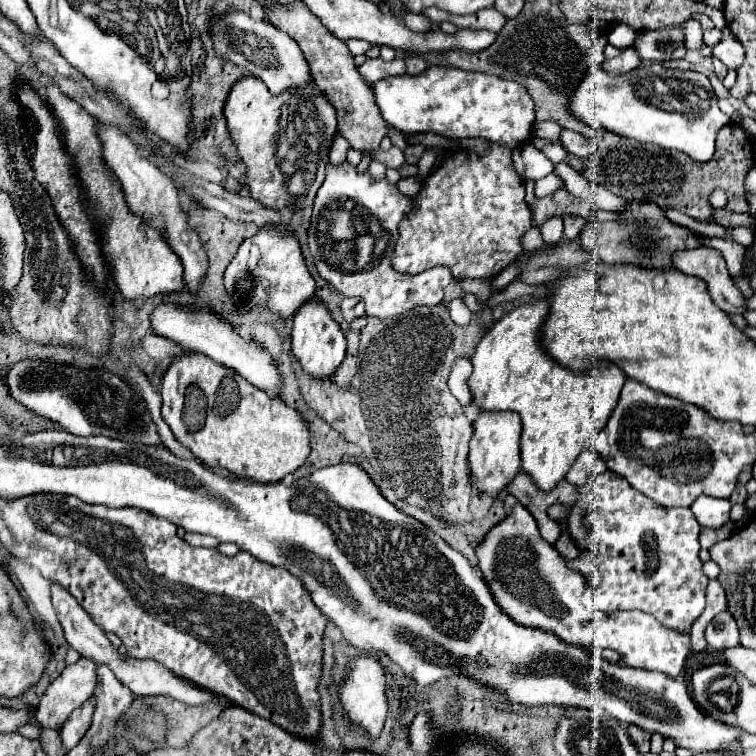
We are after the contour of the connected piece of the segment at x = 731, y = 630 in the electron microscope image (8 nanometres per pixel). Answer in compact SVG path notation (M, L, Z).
M729 610L717 614L705 630L705 640L711 650L723 650L739 644L739 628Z

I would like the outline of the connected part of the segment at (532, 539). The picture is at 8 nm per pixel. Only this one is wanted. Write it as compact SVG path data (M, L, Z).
M515 504L511 514L485 534L475 548L475 556L495 604L515 624L553 632L567 644L579 644L595 654L605 648L617 650L623 654L623 664L631 668L659 670L673 678L681 672L683 660L691 650L689 634L663 628L663 624L643 612L603 614L587 610L583 606L587 580L567 568L565 558L541 538L535 518L521 504Z

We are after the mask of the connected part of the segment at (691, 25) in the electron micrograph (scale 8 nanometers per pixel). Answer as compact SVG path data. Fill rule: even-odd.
M687 20L683 24L683 44L687 50L699 50L703 46L703 30L697 20Z

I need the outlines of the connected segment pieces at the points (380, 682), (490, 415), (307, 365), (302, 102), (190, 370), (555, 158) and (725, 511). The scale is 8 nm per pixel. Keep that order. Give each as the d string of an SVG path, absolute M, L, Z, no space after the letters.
M357 656L351 662L349 672L347 672L345 680L341 682L339 698L341 698L341 704L347 710L349 720L353 724L359 724L371 736L379 736L379 732L383 728L383 722L385 722L385 714L387 714L387 698L385 698L383 668L379 666L379 662L373 656Z
M481 410L477 420L473 422L473 428L475 428L475 432L469 442L471 478L475 480L473 484L477 486L479 492L485 492L495 498L521 468L521 458L519 458L521 418L515 412L485 412L485 410Z
M317 296L309 298L293 316L293 330L291 330L291 350L299 358L301 366L305 372L311 376L331 376L341 360L345 358L345 348L347 348L347 338L341 332L339 324L331 318L331 312L323 300Z
M253 76L239 78L225 100L223 116L227 120L229 136L237 148L239 160L245 166L245 188L249 190L251 198L257 202L269 206L269 208L291 208L291 210L303 210L313 204L315 192L319 190L321 182L325 180L325 166L329 162L329 150L333 144L337 130L337 116L333 104L315 88L315 84L287 88L281 94L271 94L265 84Z
M185 352L169 364L161 380L161 400L161 416L173 430L173 436L207 466L225 468L239 478L253 478L263 484L279 482L305 464L311 452L309 424L297 410L289 408L281 398L255 388L235 370L213 362L201 352Z
M557 142L557 144L549 144L549 146L545 146L543 150L541 150L553 164L557 164L557 162L563 162L563 158L565 158L565 150L563 150L563 146Z
M699 496L695 504L691 504L691 512L703 528L719 528L729 522L729 500L715 500L707 496Z

